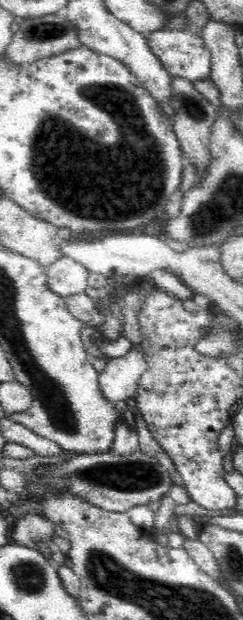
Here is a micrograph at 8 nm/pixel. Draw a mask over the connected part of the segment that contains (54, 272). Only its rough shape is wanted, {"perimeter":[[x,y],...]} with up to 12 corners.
{"perimeter":[[68,256],[47,266],[50,290],[64,298],[89,288],[89,271]]}

